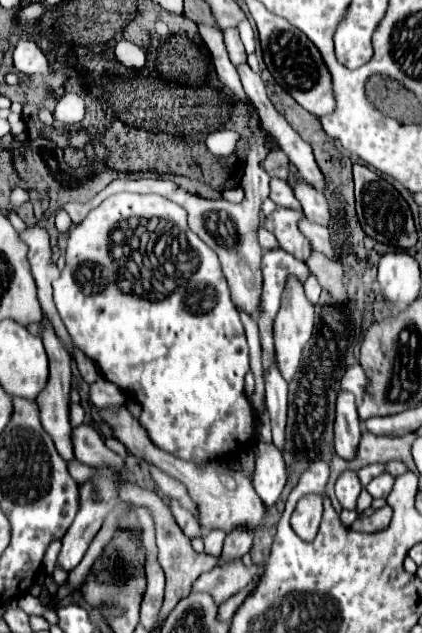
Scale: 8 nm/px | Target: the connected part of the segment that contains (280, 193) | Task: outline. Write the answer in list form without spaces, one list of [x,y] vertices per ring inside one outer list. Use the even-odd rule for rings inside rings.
[[[273,177],[271,179],[271,201],[279,207],[289,207],[289,209],[301,209],[301,205],[297,203],[295,195],[293,195],[293,189],[289,187],[287,181],[283,179],[277,179]]]

